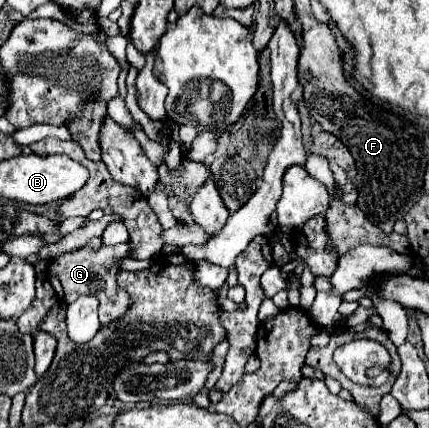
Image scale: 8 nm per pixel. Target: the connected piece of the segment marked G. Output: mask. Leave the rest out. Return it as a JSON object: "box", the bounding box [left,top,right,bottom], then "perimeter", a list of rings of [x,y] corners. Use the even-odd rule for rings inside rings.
{"box":[49,237,131,323],"perimeter":[[[93,237],[91,243],[83,249],[65,253],[49,263],[49,281],[55,289],[55,293],[65,301],[73,303],[73,299],[81,295],[95,295],[99,299],[99,321],[109,323],[109,319],[117,319],[125,313],[125,309],[131,305],[131,297],[117,285],[115,273],[117,273],[117,259],[129,257],[129,245],[121,243],[115,247],[101,247],[99,237]],[[53,267],[57,273],[53,275]]]}

